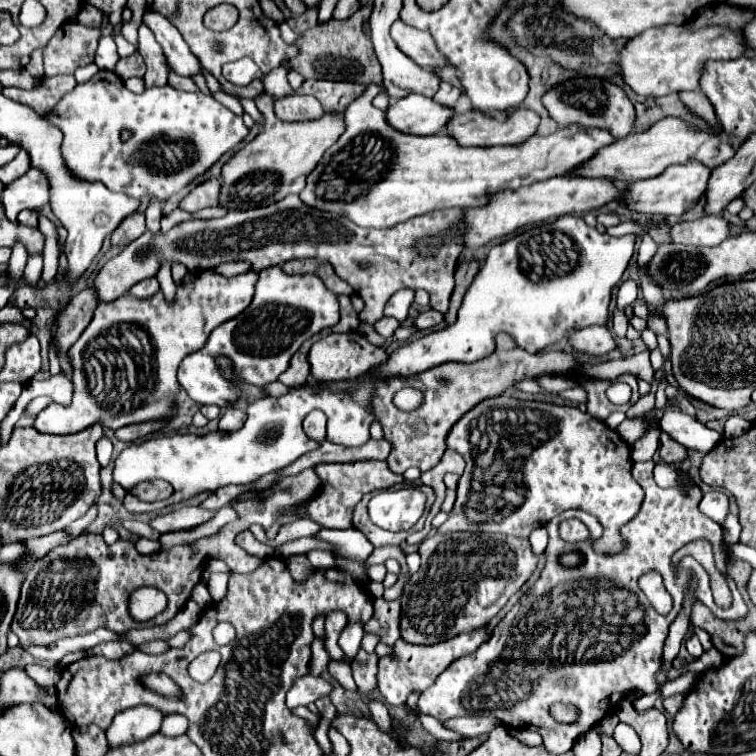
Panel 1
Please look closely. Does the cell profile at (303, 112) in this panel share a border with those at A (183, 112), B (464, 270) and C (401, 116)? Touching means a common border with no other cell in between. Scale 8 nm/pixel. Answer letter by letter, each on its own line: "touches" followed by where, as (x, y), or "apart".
A: apart
B: apart
C: apart

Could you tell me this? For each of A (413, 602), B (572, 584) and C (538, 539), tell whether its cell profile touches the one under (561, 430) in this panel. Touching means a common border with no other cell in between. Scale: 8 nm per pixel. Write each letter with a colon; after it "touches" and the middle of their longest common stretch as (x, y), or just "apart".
A: touches (481, 532)
B: touches (643, 494)
C: touches (536, 528)

